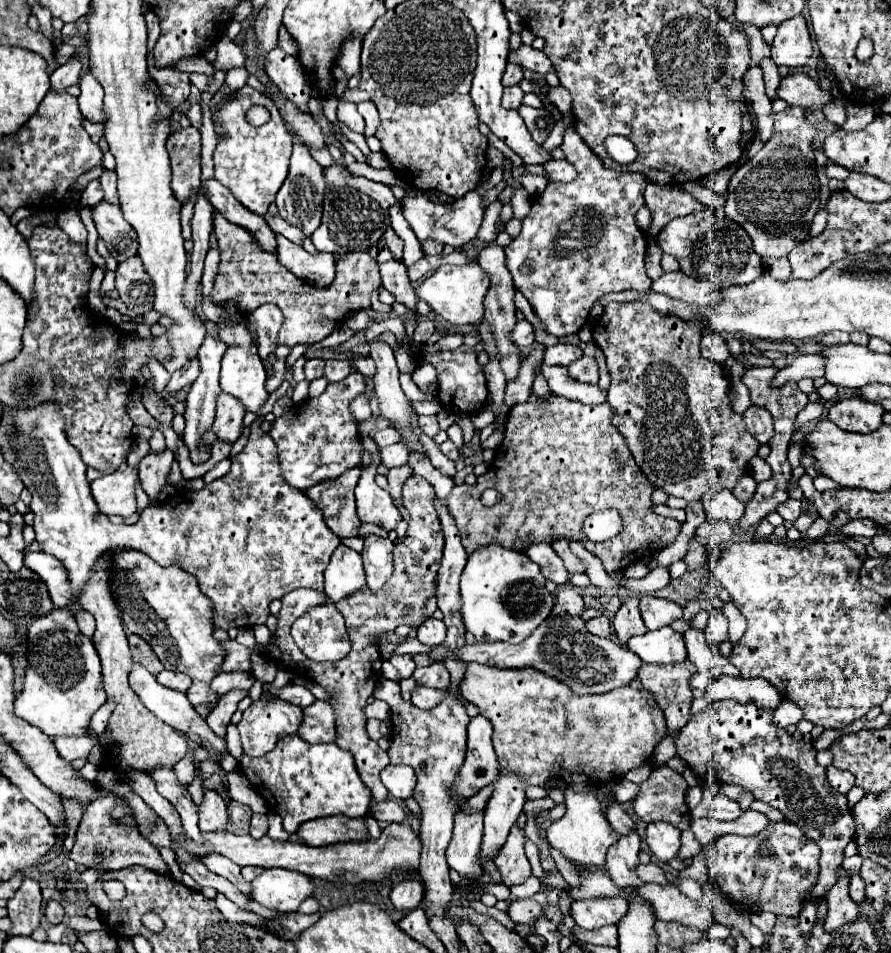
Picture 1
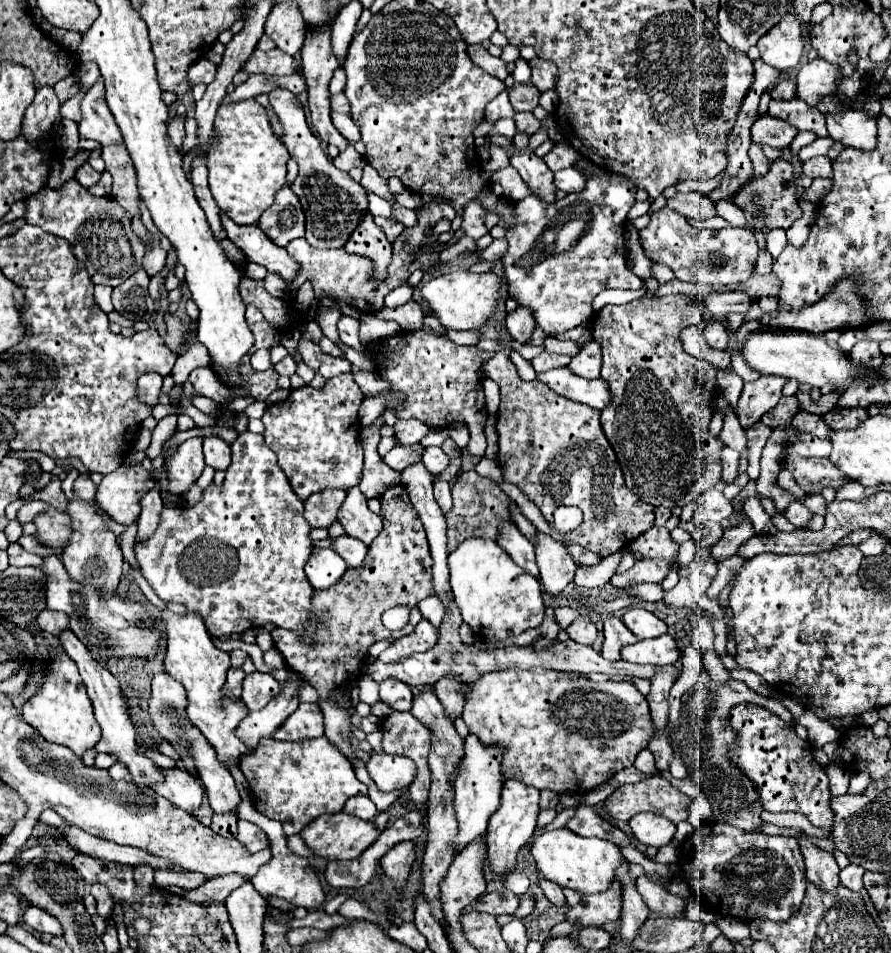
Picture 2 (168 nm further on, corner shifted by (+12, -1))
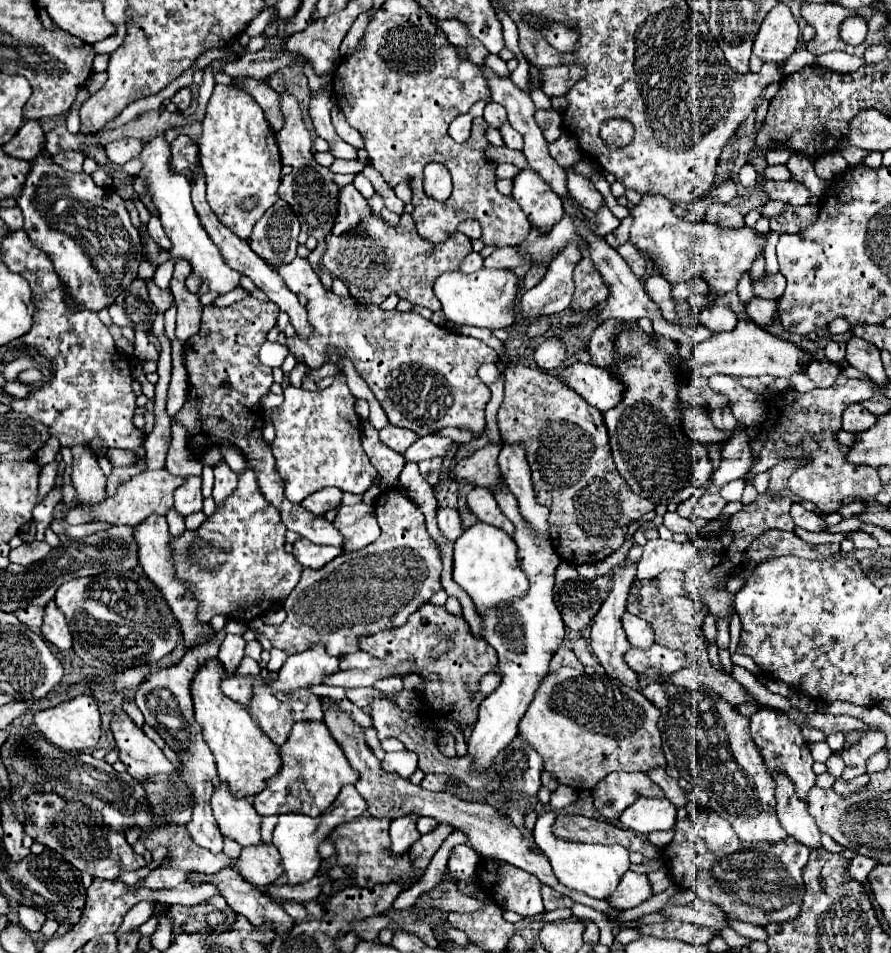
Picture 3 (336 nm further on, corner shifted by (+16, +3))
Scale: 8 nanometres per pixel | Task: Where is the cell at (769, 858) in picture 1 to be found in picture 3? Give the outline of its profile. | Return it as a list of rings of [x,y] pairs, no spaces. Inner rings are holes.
[[[712,810],[692,812],[684,820],[678,820],[674,840],[664,848],[664,860],[670,868],[670,874],[680,888],[692,888],[698,898],[708,900],[724,910],[728,918],[760,924],[766,926],[770,922],[786,922],[796,918],[802,906],[804,896],[804,882],[802,882],[802,868],[808,860],[810,850],[796,842],[792,836],[778,842],[742,842],[732,834],[732,826],[724,818],[720,818]]]

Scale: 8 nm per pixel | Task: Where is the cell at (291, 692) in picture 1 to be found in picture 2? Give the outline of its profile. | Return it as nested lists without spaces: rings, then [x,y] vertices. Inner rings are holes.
[[[254,672],[248,674],[242,682],[242,702],[248,706],[248,710],[264,708],[278,692],[280,692],[280,682],[276,682],[272,674]]]

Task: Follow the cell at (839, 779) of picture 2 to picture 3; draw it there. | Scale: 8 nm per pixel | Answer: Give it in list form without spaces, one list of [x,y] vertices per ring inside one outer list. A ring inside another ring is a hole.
[[[866,774],[858,776],[858,778],[852,778],[852,780],[836,778],[836,782],[834,782],[834,786],[832,786],[832,788],[834,788],[836,792],[840,792],[840,794],[848,794],[848,792],[854,792],[854,790],[858,790],[858,788],[866,786],[866,784],[868,784],[868,778],[870,778],[870,776],[866,776]]]

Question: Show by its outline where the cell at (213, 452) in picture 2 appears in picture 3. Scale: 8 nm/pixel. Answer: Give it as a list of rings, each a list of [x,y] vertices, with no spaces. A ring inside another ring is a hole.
[[[220,460],[216,466],[214,466],[214,476],[216,476],[216,482],[214,482],[214,500],[216,504],[220,504],[228,494],[232,494],[232,490],[236,488],[236,474],[230,470],[230,466]]]

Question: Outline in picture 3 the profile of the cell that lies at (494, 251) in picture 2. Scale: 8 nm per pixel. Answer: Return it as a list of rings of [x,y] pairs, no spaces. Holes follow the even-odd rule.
[[[472,252],[468,258],[464,258],[460,270],[462,272],[476,272],[478,268],[482,268],[482,262],[484,262],[484,258],[478,252]]]

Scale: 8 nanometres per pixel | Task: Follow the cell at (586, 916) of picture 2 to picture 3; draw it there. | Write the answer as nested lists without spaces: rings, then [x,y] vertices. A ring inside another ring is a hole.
[[[626,872],[612,896],[608,896],[608,904],[612,904],[614,910],[626,910],[626,908],[636,908],[638,904],[646,902],[652,896],[650,882],[646,874],[636,874],[636,872]]]

